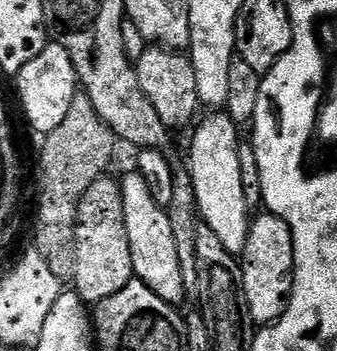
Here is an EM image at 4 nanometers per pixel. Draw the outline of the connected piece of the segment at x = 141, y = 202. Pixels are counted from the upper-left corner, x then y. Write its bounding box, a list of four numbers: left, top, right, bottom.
[121,172,188,307]

